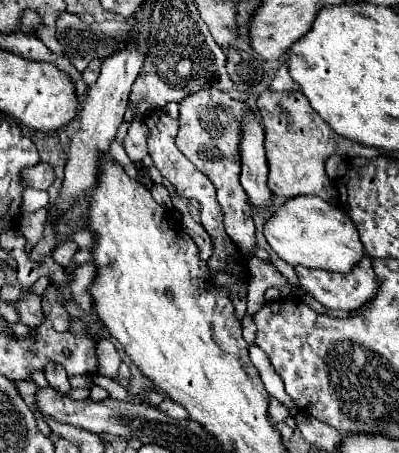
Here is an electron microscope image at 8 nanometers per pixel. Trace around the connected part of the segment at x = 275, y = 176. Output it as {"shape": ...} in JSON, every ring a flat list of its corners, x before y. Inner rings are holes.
{"shape":[[265,90,257,100,259,114,267,120,267,162,269,162,269,180,267,186,277,196,319,196,331,204,337,202,337,192,331,178,325,172,325,160,333,154,377,158,383,152,377,148,361,146,339,136,315,110,309,106,307,98,301,92,273,92]]}

